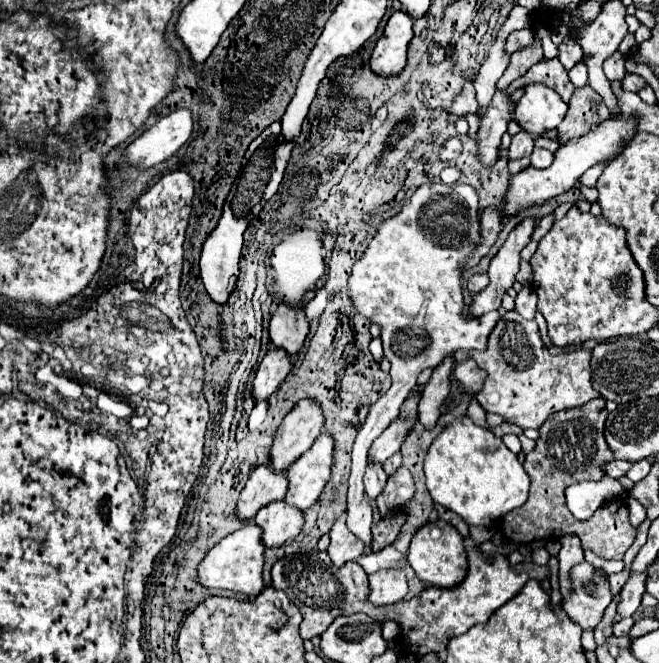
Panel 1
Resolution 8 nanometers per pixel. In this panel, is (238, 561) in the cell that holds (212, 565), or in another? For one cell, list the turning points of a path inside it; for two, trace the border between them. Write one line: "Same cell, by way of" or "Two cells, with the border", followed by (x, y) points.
Same cell, by way of (225, 558)

